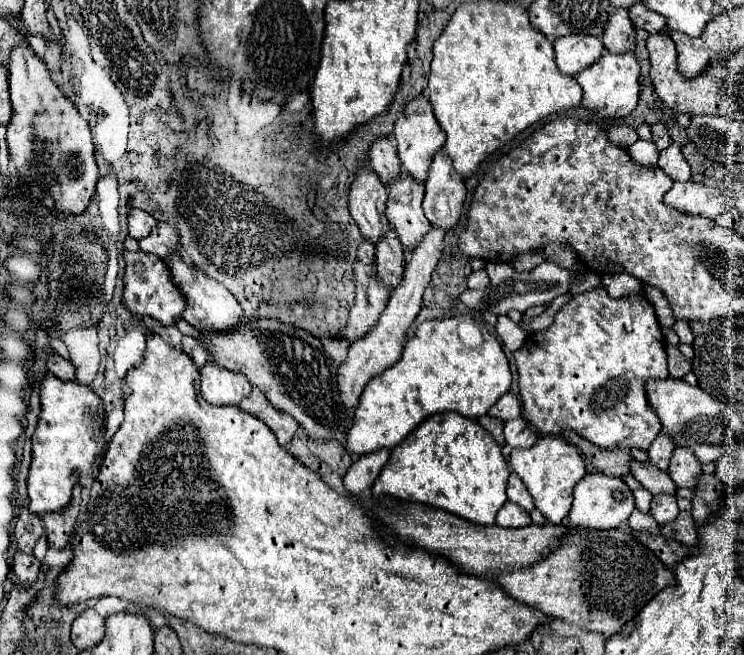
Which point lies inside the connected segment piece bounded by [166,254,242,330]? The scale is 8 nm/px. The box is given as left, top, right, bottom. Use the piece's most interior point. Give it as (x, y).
(208, 304)

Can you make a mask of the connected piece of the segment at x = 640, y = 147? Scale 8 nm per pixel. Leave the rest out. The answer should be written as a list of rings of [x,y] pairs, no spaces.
[[[636,140],[636,144],[626,148],[630,158],[634,158],[634,162],[640,162],[640,166],[654,166],[658,164],[658,150],[652,142],[646,140]]]

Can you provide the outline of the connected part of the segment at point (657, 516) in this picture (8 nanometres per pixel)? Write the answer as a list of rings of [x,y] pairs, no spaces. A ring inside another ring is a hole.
[[[658,494],[652,498],[652,506],[650,506],[650,514],[652,518],[664,526],[666,522],[674,520],[678,516],[678,506],[676,506],[676,498],[668,496],[668,494]]]

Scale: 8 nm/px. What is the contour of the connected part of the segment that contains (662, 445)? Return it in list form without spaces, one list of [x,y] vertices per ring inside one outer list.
[[[660,432],[656,436],[656,440],[652,442],[650,450],[648,450],[648,456],[650,456],[650,462],[658,468],[668,468],[670,464],[670,458],[674,454],[674,440],[670,440],[670,436],[666,432]]]

